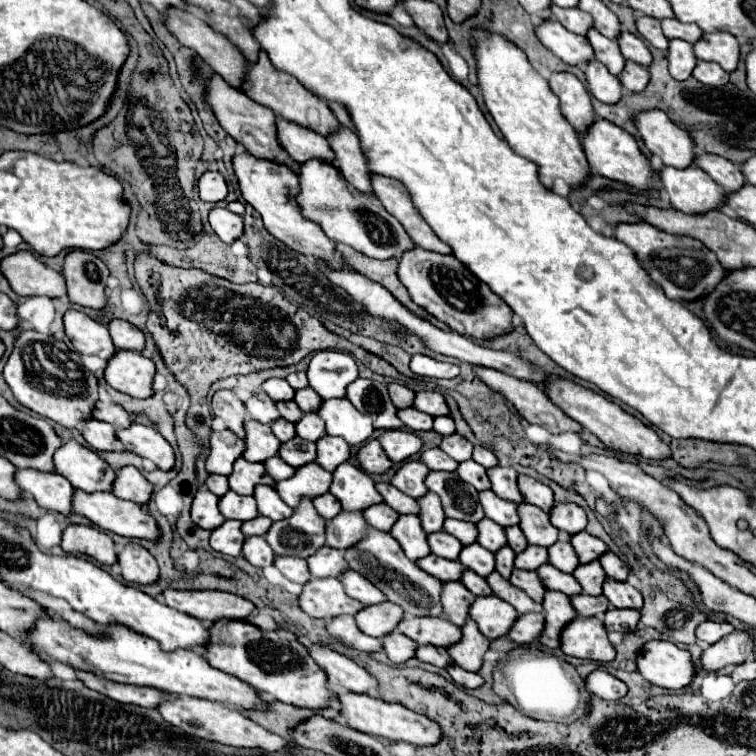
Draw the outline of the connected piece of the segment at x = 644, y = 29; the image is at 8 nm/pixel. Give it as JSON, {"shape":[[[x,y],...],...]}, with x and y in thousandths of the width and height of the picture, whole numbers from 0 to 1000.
{"shape":[[[848,21],[843,24],[843,40],[848,42],[851,50],[856,50],[866,63],[872,66],[882,66],[882,58],[885,53],[877,48],[877,40],[874,40],[874,29],[869,24],[858,24],[858,21]]]}

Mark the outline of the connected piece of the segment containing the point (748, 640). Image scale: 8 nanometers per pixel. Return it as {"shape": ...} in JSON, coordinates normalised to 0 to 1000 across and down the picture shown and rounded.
{"shape":[[[972,833],[948,852],[940,852],[927,868],[930,886],[954,886],[985,876],[996,862],[996,844],[985,833]]]}

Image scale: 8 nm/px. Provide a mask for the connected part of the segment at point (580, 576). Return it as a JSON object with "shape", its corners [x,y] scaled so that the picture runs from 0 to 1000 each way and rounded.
{"shape":[[[782,743],[782,746],[769,746],[758,762],[763,765],[763,770],[771,775],[771,783],[782,786],[782,788],[795,788],[798,786],[798,767],[803,765],[795,746],[792,743]]]}

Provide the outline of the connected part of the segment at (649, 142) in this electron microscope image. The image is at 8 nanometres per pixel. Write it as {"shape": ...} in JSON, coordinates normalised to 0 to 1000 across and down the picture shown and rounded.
{"shape":[[[848,148],[840,153],[840,167],[853,193],[872,206],[880,220],[909,222],[919,214],[919,185],[914,185],[903,169],[896,169],[880,148]]]}

